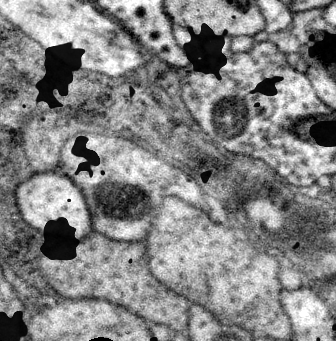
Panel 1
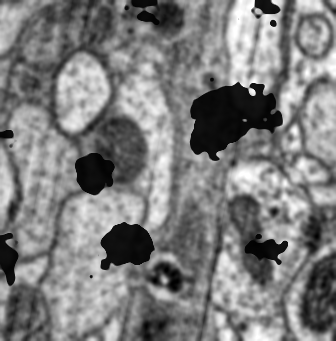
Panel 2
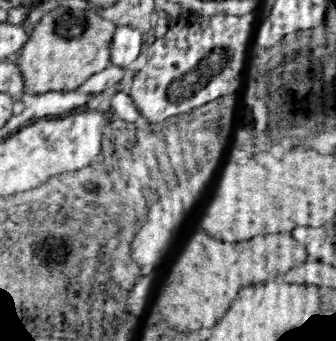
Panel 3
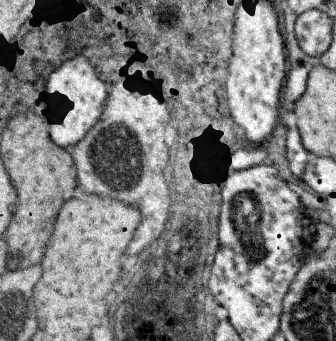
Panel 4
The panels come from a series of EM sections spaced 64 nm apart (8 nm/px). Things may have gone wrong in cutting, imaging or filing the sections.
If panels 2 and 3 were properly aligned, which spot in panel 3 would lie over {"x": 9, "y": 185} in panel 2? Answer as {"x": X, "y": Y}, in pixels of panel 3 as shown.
{"x": 242, "y": 299}

